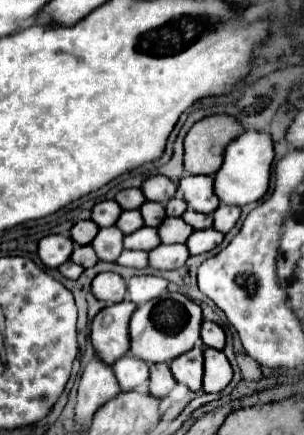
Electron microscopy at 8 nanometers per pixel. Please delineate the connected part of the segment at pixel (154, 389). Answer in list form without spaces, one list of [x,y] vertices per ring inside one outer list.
[[[157,363],[157,365],[151,365],[151,379],[149,379],[149,395],[157,397],[157,399],[163,399],[167,397],[173,387],[175,387],[175,379],[171,375],[171,369],[167,363]]]

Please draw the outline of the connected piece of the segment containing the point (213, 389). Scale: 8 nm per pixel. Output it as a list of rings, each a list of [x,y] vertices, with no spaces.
[[[205,347],[203,349],[203,359],[205,359],[203,391],[205,393],[219,393],[219,391],[223,391],[229,385],[231,377],[233,377],[231,365],[229,365],[225,353]]]

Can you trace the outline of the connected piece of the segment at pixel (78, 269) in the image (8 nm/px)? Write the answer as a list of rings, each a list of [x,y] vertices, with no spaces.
[[[65,261],[61,267],[59,267],[59,273],[67,279],[79,279],[79,275],[83,273],[83,267],[73,263],[73,261]]]

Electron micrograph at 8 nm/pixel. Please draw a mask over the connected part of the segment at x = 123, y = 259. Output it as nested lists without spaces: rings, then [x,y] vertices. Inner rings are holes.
[[[123,251],[117,259],[119,265],[123,267],[137,267],[137,269],[143,269],[147,267],[147,253],[145,251]]]

